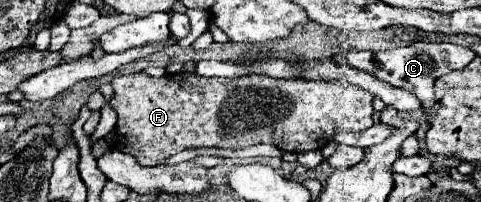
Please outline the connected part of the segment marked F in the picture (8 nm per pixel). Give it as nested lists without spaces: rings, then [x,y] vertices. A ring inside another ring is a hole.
[[[131,73],[113,79],[111,85],[113,97],[109,105],[117,111],[119,117],[117,141],[113,147],[133,155],[141,165],[157,165],[187,147],[243,149],[257,143],[273,143],[281,151],[303,153],[311,149],[323,149],[339,131],[363,131],[373,125],[373,93],[345,81],[327,83],[305,79],[273,79],[267,75],[221,79],[201,77],[197,73],[151,77],[147,73]]]

